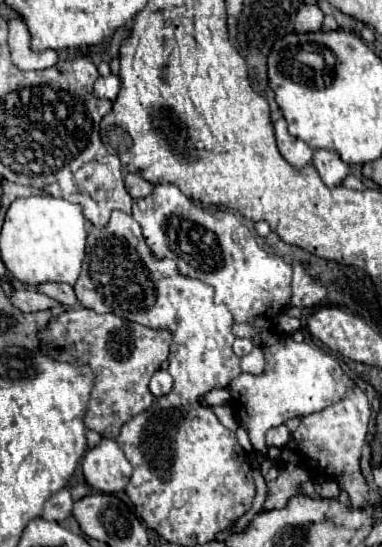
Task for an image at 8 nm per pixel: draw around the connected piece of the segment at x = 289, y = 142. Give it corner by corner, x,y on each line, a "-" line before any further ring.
280,119
274,123
274,129
276,129
276,141
278,141
278,149
282,153
282,157
296,169
302,169
306,165
312,163
312,157
314,157
314,151
300,139
292,137
288,133
288,127
286,127
286,121

